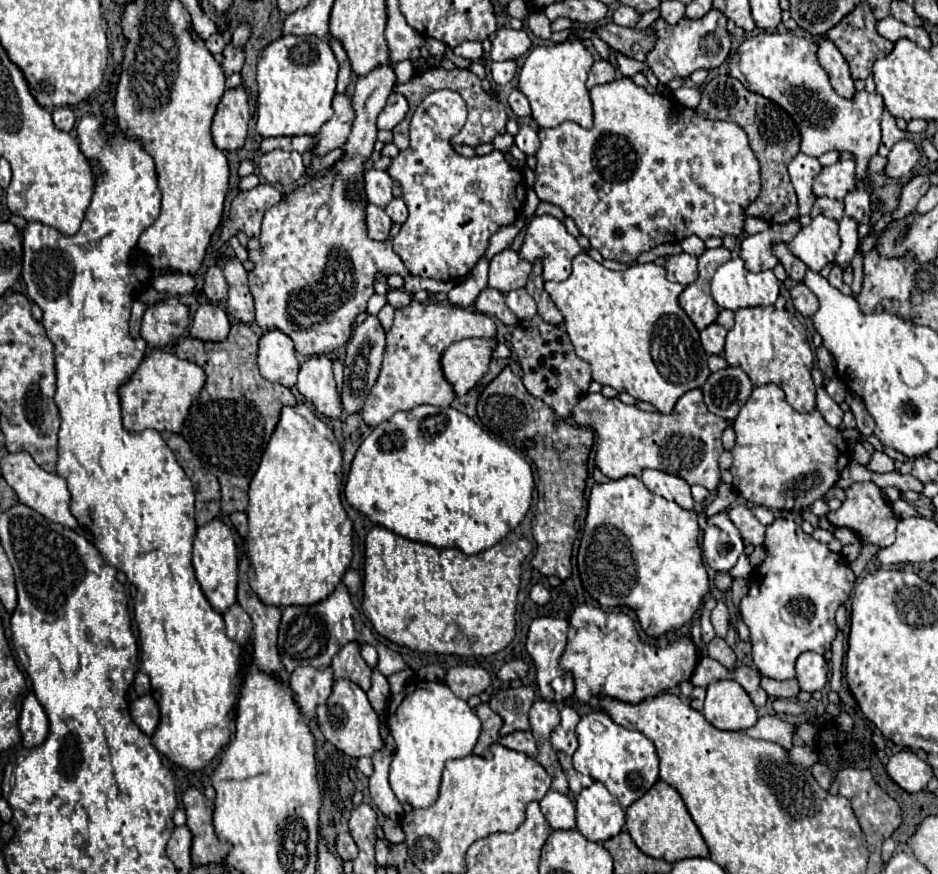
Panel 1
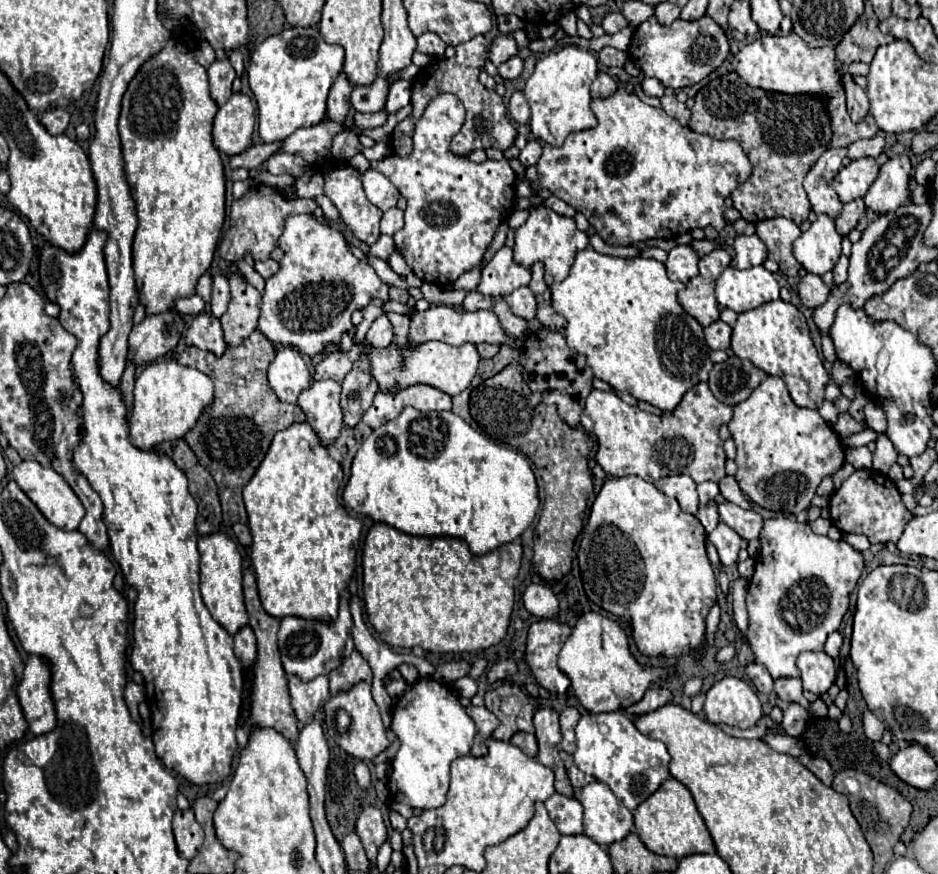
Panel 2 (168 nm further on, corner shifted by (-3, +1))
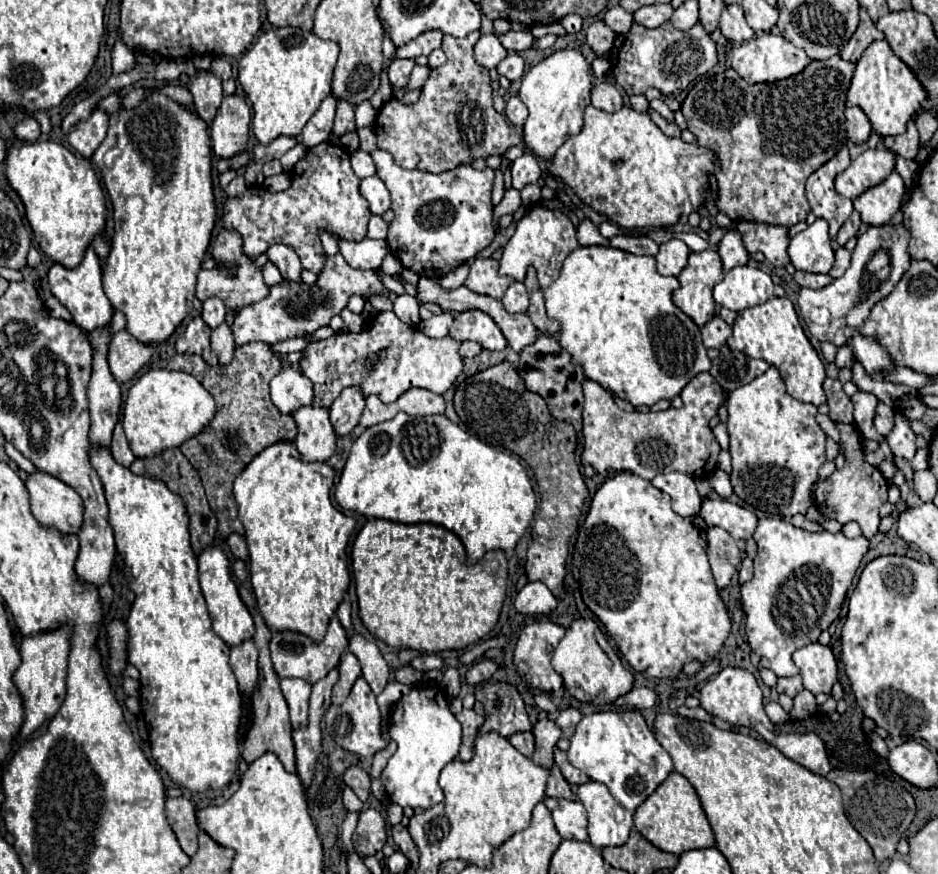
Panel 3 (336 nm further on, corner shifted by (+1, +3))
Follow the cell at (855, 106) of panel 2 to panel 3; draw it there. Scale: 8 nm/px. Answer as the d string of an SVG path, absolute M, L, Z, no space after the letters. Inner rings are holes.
M847 107L845 109L845 117L847 117L847 135L853 143L863 143L869 139L871 135L871 123L867 119L867 115L863 113L861 107Z

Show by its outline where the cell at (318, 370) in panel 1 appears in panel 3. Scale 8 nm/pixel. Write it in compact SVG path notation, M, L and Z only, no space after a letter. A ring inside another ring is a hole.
M299 407L293 413L297 421L297 447L307 461L329 461L335 451L335 429L329 421L327 407Z

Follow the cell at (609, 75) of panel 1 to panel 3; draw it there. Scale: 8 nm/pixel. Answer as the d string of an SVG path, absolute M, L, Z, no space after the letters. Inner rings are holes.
M599 81L593 85L591 101L593 101L593 107L603 109L603 111L617 111L623 105L621 93L609 81Z

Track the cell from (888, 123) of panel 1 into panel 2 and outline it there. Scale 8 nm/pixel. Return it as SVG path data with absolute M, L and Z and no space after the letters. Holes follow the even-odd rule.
M875 135L871 139L857 139L847 149L849 149L849 157L851 159L859 159L859 157L879 157L883 147L885 147L883 137Z

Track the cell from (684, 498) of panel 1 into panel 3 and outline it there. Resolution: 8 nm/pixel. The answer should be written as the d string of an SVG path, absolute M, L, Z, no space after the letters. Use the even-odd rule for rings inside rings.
M661 473L651 481L657 489L667 493L673 501L673 511L681 517L699 515L701 497L695 489L695 481L687 473Z

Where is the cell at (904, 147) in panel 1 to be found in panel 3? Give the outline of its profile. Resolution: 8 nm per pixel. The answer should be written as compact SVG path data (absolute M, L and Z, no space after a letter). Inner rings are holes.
M893 171L885 181L867 189L853 201L853 207L859 211L863 223L867 225L885 225L897 213L903 195L903 179Z

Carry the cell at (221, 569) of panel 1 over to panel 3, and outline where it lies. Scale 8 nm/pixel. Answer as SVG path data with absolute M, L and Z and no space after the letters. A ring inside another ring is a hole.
M209 547L209 549L201 551L201 555L197 559L199 559L199 583L201 583L201 591L203 591L203 597L209 607L213 631L229 645L241 643L243 639L251 639L255 633L253 619L251 619L245 603L239 597L237 583L229 569L229 557L219 547Z

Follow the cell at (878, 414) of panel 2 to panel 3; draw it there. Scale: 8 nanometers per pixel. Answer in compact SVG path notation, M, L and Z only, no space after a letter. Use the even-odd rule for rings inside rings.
M879 403L875 409L875 429L881 435L887 435L893 427L893 409L885 403Z

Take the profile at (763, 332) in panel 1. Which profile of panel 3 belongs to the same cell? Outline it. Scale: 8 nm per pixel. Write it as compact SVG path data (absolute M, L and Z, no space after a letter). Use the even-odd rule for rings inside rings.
M771 297L757 307L739 311L737 319L733 323L733 333L727 339L727 345L735 351L745 353L747 357L763 359L769 365L777 367L781 373L781 379L787 385L787 393L793 399L811 403L815 407L825 403L825 393L823 393L825 367L823 367L817 351L805 337L797 311L787 297Z

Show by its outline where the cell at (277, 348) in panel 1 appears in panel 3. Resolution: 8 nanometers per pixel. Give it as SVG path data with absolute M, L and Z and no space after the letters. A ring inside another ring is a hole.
M285 365L271 379L271 401L279 411L293 413L299 407L313 403L313 383L301 371Z

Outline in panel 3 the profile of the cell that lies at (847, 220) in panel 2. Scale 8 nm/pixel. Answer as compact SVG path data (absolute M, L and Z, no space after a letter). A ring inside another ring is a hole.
M853 211L851 217L841 225L841 229L839 229L837 237L835 237L837 243L839 243L839 245L845 245L849 237L855 237L855 235L859 233L859 227L861 227L861 217L859 217L857 211Z

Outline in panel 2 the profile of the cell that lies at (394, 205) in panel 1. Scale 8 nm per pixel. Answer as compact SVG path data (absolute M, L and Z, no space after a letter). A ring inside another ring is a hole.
M393 207L383 213L381 217L381 233L385 235L395 235L403 227L403 211Z

